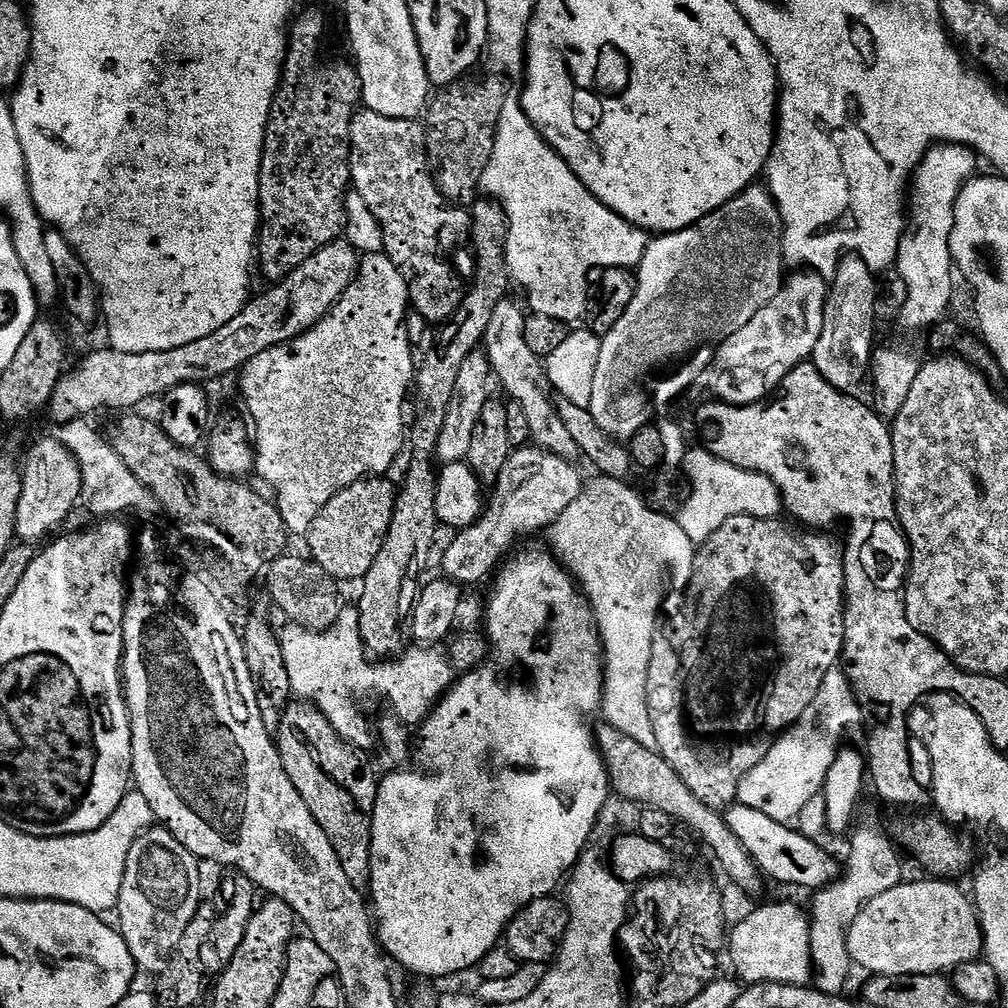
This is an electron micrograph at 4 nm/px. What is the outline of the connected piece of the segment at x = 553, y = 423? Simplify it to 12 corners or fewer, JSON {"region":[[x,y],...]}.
{"region":[[498,302],[484,335],[495,379],[526,413],[531,443],[579,461],[526,312]]}

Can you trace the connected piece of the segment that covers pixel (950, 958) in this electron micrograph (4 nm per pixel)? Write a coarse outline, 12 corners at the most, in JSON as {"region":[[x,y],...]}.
{"region":[[948,878],[864,904],[849,956],[873,976],[981,959],[973,897]]}

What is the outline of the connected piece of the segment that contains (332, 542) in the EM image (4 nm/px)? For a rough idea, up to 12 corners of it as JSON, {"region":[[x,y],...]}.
{"region":[[378,475],[334,494],[308,531],[311,559],[363,581],[397,491]]}

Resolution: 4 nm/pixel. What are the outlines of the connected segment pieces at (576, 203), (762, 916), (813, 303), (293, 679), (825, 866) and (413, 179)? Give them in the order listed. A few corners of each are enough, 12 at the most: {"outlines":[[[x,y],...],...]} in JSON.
{"outlines":[[[502,106],[480,186],[508,219],[532,312],[586,316],[586,277],[635,269],[649,233],[602,206]],[[764,904],[730,932],[745,985],[811,985],[809,913]],[[785,279],[698,381],[759,404],[811,357],[830,284]],[[360,614],[278,633],[293,697],[368,750],[368,691],[419,726],[454,683],[449,653],[368,664]],[[737,802],[723,813],[767,879],[817,890],[841,865],[795,827]],[[361,107],[351,187],[411,311],[445,324],[471,211],[432,181],[426,128]]]}

